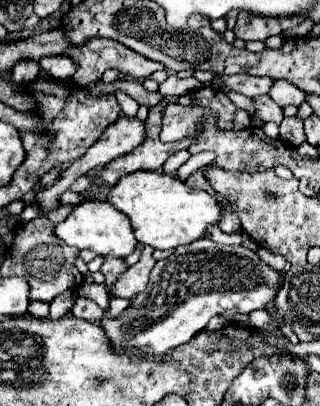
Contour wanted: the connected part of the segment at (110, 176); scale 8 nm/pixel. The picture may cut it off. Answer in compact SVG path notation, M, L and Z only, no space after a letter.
M163 103L155 105L147 117L147 139L135 147L135 151L113 159L107 167L103 167L95 177L101 179L105 185L115 185L123 173L133 171L159 171L169 155L177 153L179 149L187 149L191 143L187 139L177 143L161 143L161 119L163 119Z

